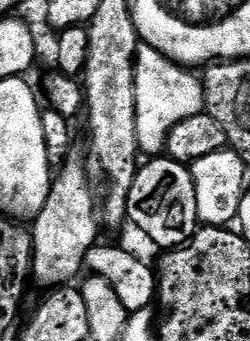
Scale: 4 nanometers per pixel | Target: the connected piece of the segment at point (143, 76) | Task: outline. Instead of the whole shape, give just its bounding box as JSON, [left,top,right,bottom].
[133,47,205,157]

